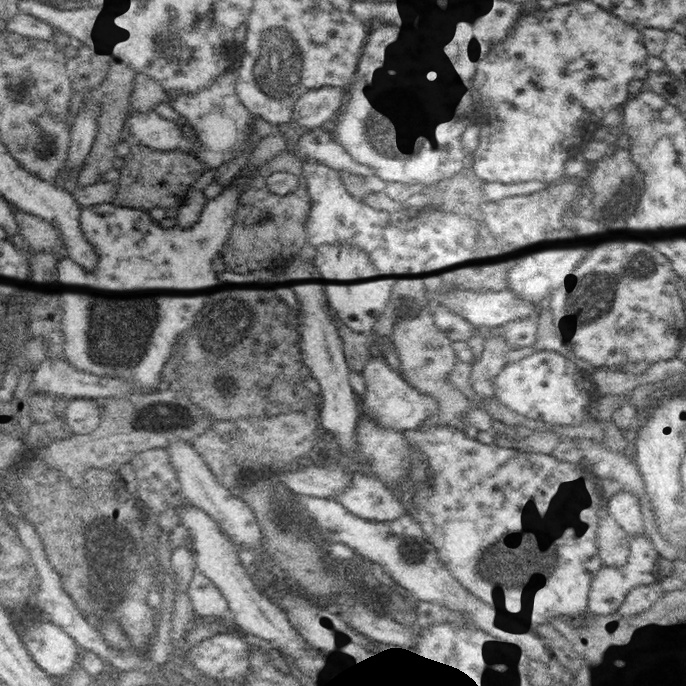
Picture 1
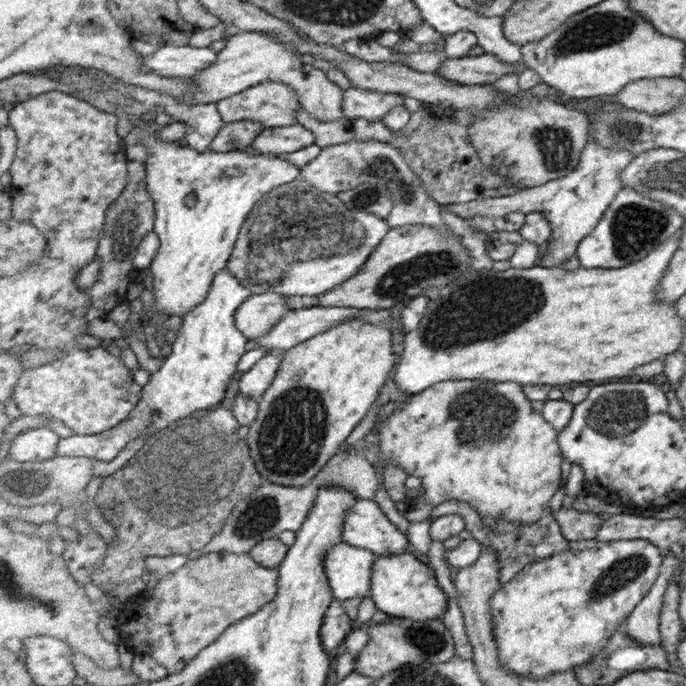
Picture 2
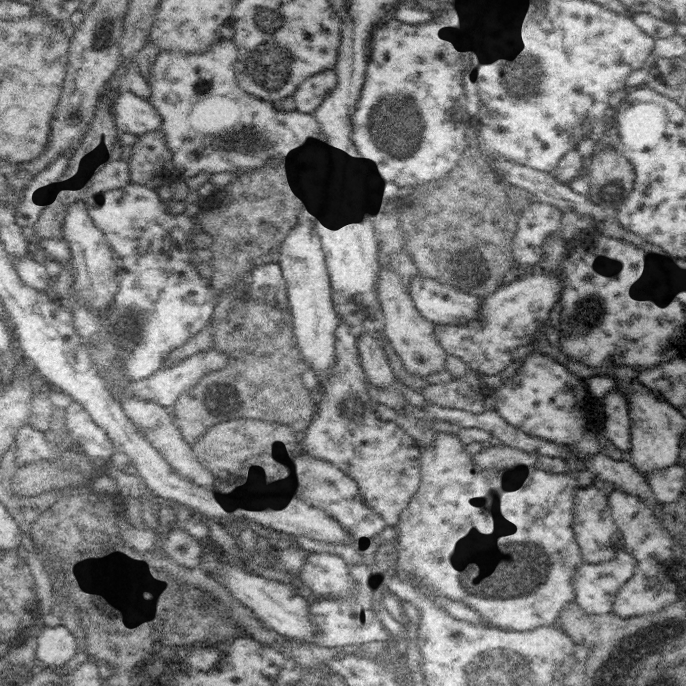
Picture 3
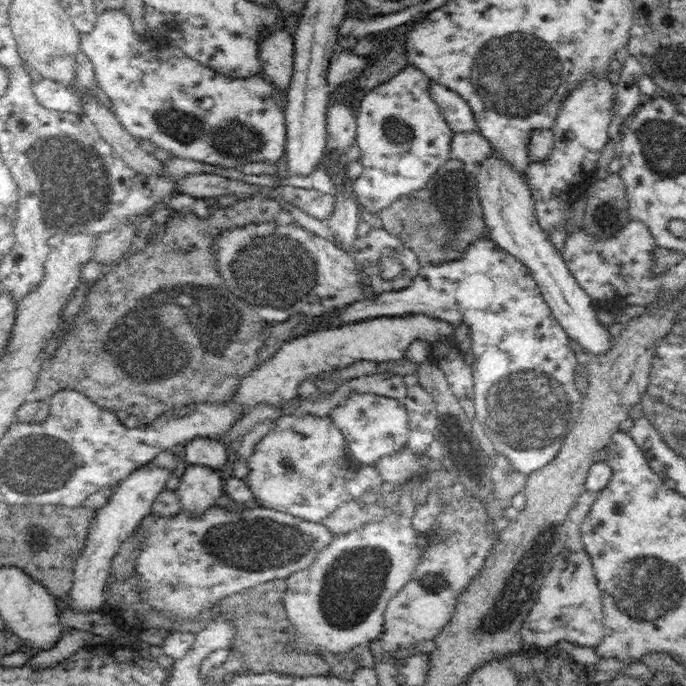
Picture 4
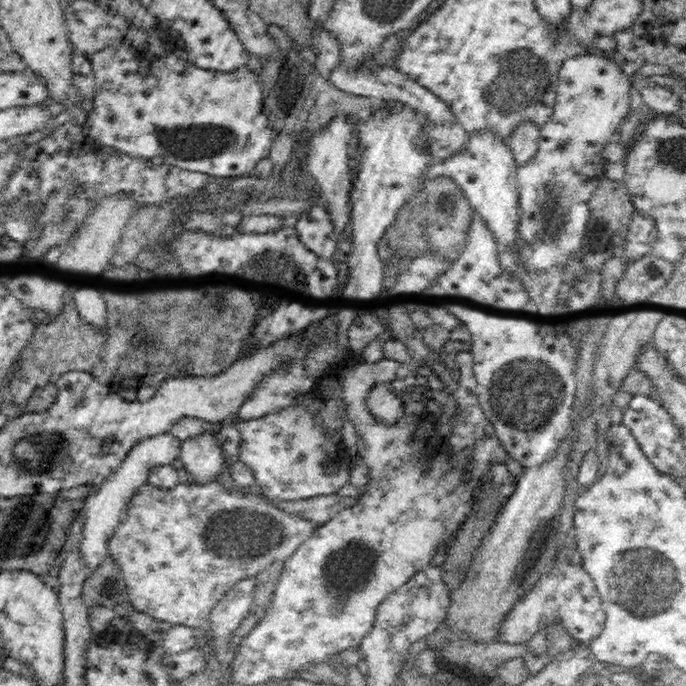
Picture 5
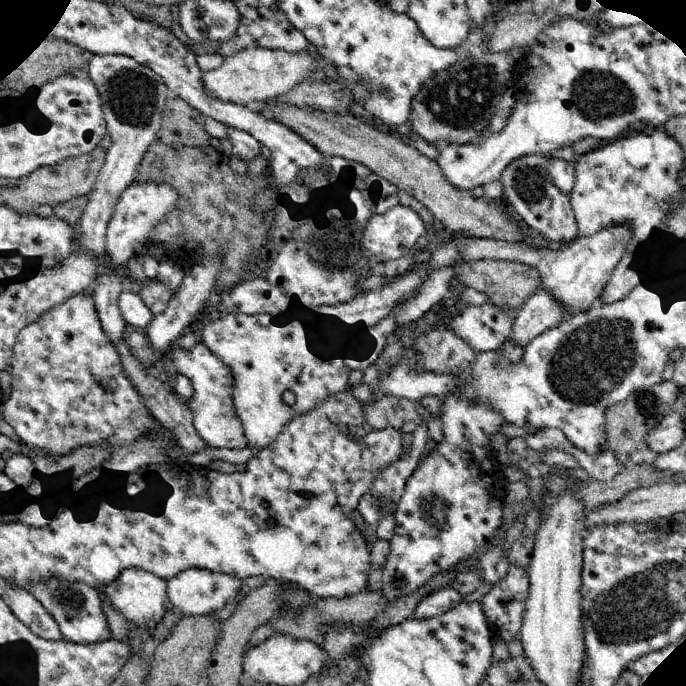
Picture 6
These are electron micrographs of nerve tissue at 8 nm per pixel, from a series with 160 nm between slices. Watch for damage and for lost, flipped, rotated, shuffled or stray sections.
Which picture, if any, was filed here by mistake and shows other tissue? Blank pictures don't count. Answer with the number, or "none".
2

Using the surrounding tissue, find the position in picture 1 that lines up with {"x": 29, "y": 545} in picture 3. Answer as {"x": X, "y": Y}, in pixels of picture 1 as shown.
{"x": 29, "y": 537}

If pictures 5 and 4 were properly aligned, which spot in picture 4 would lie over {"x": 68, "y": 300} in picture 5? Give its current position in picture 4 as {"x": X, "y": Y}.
{"x": 67, "y": 324}

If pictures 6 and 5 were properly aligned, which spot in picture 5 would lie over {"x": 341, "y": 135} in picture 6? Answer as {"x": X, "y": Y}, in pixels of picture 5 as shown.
{"x": 206, "y": 202}

